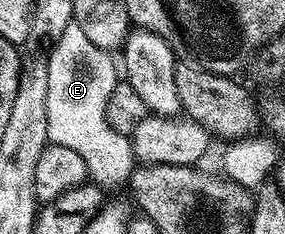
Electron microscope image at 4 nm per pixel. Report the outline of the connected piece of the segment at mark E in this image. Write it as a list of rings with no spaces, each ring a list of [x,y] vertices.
[[[72,22],[65,29],[65,33],[61,33],[54,40],[55,48],[51,51],[51,59],[49,58],[49,66],[47,68],[47,72],[49,73],[49,97],[47,98],[47,129],[48,132],[55,133],[55,131],[59,131],[59,135],[57,135],[57,142],[61,145],[65,145],[69,149],[73,149],[73,153],[81,153],[81,157],[85,161],[85,165],[87,166],[87,174],[90,176],[92,180],[97,181],[98,186],[103,189],[108,189],[107,187],[119,187],[128,182],[130,180],[132,173],[135,172],[137,162],[135,160],[134,151],[131,148],[131,140],[126,135],[122,135],[121,133],[117,133],[117,129],[109,129],[109,121],[105,121],[105,101],[109,97],[109,93],[113,93],[113,89],[115,88],[117,82],[117,76],[115,76],[115,71],[117,75],[117,63],[115,63],[110,54],[106,51],[102,51],[100,47],[97,45],[93,45],[93,41],[89,41],[89,37],[85,37],[85,29],[81,29],[81,25],[77,22]]]

